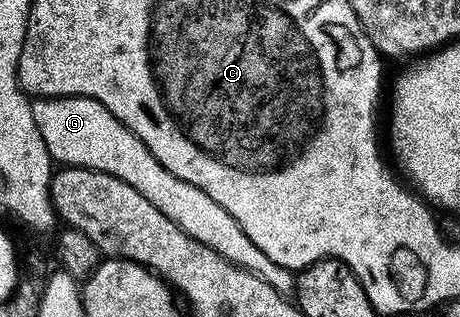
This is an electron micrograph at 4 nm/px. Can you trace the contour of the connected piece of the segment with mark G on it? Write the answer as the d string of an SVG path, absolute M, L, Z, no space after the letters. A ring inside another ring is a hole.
M38 97L32 107L35 127L39 127L39 135L43 135L43 143L54 162L65 167L103 171L123 179L123 183L135 187L143 199L155 203L155 207L187 231L187 235L199 239L199 243L211 247L232 265L251 270L281 293L288 294L294 288L295 277L290 270L271 263L271 259L247 239L243 227L239 227L233 216L223 211L211 195L171 175L171 171L161 166L149 148L122 121L115 119L103 103L90 97Z

